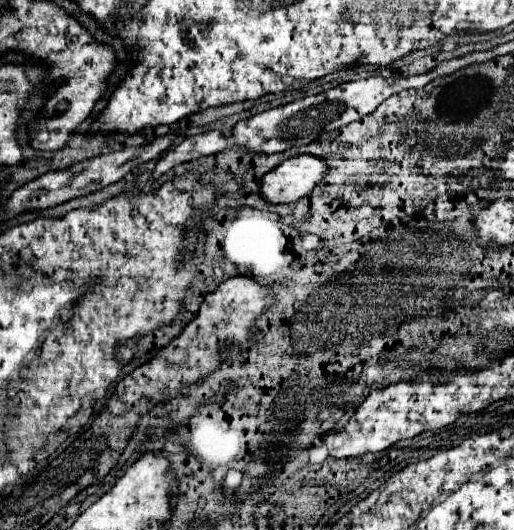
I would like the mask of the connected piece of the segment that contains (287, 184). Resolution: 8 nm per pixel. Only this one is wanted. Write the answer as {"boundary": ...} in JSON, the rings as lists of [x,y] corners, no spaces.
{"boundary":[[[295,155],[261,179],[261,195],[271,203],[295,203],[307,197],[331,167],[315,155]]]}

